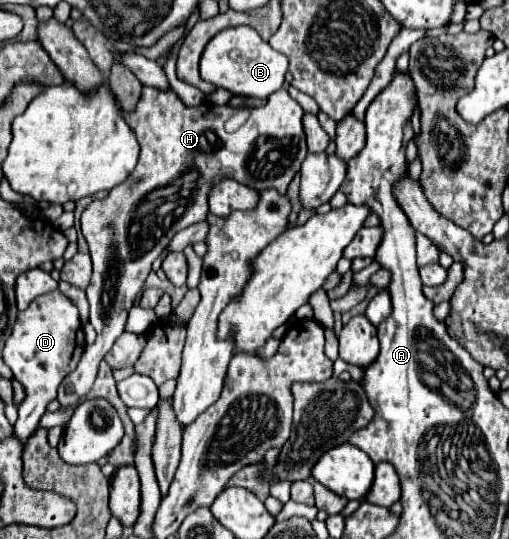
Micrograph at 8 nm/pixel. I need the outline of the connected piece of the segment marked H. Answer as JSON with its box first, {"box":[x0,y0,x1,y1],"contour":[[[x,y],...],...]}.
{"box":[57,85,307,409],"contour":[[[145,85],[143,97],[135,109],[135,113],[123,113],[127,123],[137,135],[137,141],[141,145],[141,155],[135,171],[117,187],[109,191],[105,199],[95,199],[81,215],[81,231],[89,245],[91,261],[93,261],[93,273],[91,283],[87,287],[87,299],[91,305],[91,317],[89,323],[97,331],[97,339],[93,345],[85,347],[83,357],[73,373],[69,373],[63,379],[63,385],[59,385],[57,401],[61,403],[61,409],[79,405],[87,399],[87,393],[97,377],[97,367],[105,353],[111,349],[115,339],[125,331],[125,323],[129,317],[129,311],[139,297],[143,283],[151,271],[151,263],[159,257],[159,253],[167,247],[167,241],[187,225],[193,225],[197,221],[203,221],[207,215],[207,193],[211,191],[211,185],[219,183],[223,177],[235,177],[243,185],[251,185],[257,191],[275,187],[279,193],[287,191],[287,185],[293,181],[293,177],[299,173],[301,161],[307,155],[305,145],[305,133],[301,125],[303,109],[301,105],[287,93],[287,89],[275,91],[269,101],[263,107],[249,109],[247,121],[233,133],[225,131],[225,121],[235,115],[239,109],[231,105],[211,105],[201,103],[195,107],[185,105],[179,95],[169,87],[165,91]]]}

